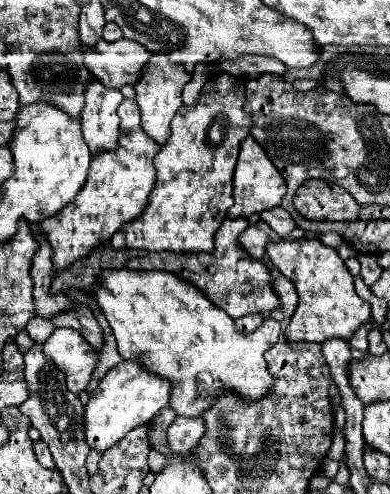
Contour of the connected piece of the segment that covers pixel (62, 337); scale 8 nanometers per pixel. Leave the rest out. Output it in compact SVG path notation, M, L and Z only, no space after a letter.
M56 328L44 342L44 352L66 372L66 384L72 394L88 388L98 362L98 352L72 328Z

